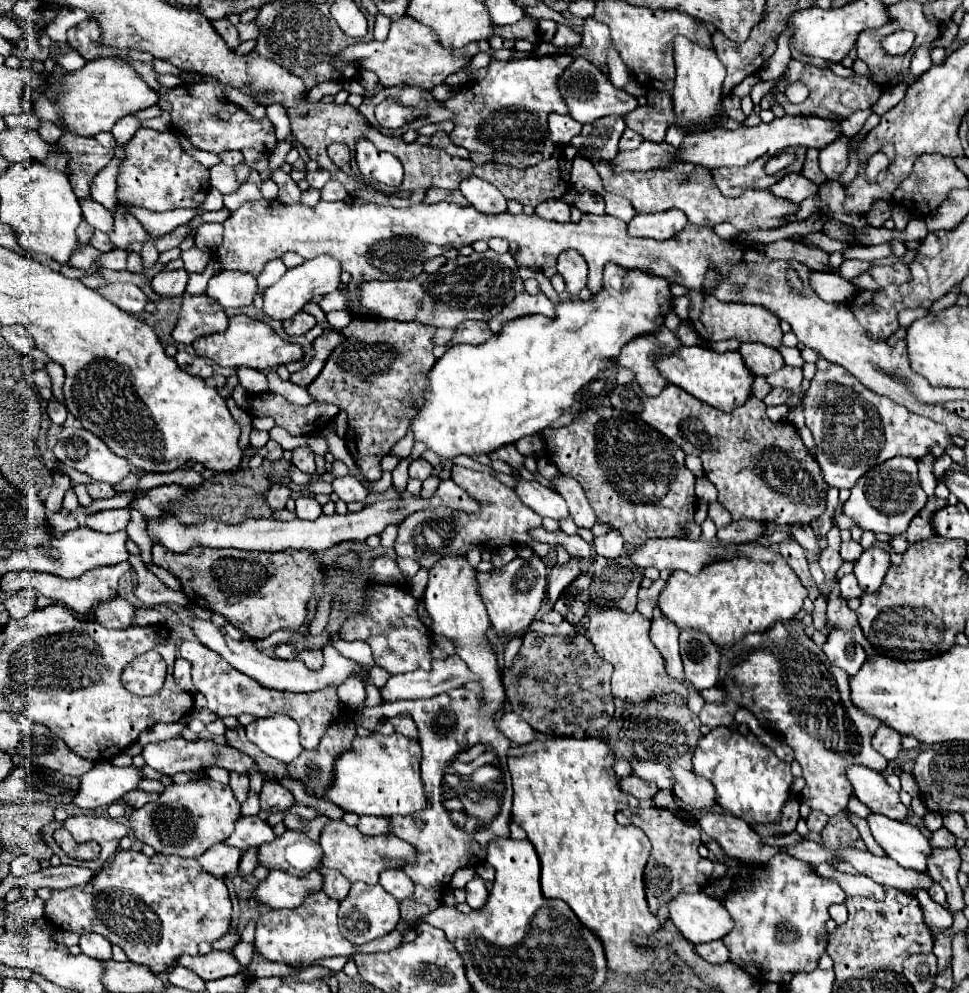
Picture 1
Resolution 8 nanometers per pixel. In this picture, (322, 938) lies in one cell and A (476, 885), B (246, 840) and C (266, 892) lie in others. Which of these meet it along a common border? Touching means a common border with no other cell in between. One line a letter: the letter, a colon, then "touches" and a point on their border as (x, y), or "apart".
A: apart
B: apart
C: touches (295, 907)

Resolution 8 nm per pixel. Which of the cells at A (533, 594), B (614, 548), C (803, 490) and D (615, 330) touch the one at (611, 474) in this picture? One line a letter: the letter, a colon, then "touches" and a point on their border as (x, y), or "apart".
A: apart
B: touches (620, 533)
C: touches (663, 434)
D: touches (571, 419)

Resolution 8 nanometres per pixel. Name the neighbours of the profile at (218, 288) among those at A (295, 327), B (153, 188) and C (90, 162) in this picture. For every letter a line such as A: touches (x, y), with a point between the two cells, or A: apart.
A: apart
B: apart
C: apart

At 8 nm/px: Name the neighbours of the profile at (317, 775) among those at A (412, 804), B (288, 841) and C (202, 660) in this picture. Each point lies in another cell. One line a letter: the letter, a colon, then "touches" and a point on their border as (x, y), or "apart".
A: touches (334, 765)
B: apart
C: touches (322, 736)

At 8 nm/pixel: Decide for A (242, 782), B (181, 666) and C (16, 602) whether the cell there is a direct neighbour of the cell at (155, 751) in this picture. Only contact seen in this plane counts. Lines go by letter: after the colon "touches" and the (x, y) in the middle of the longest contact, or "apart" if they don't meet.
A: touches (239, 774)
B: apart
C: apart

